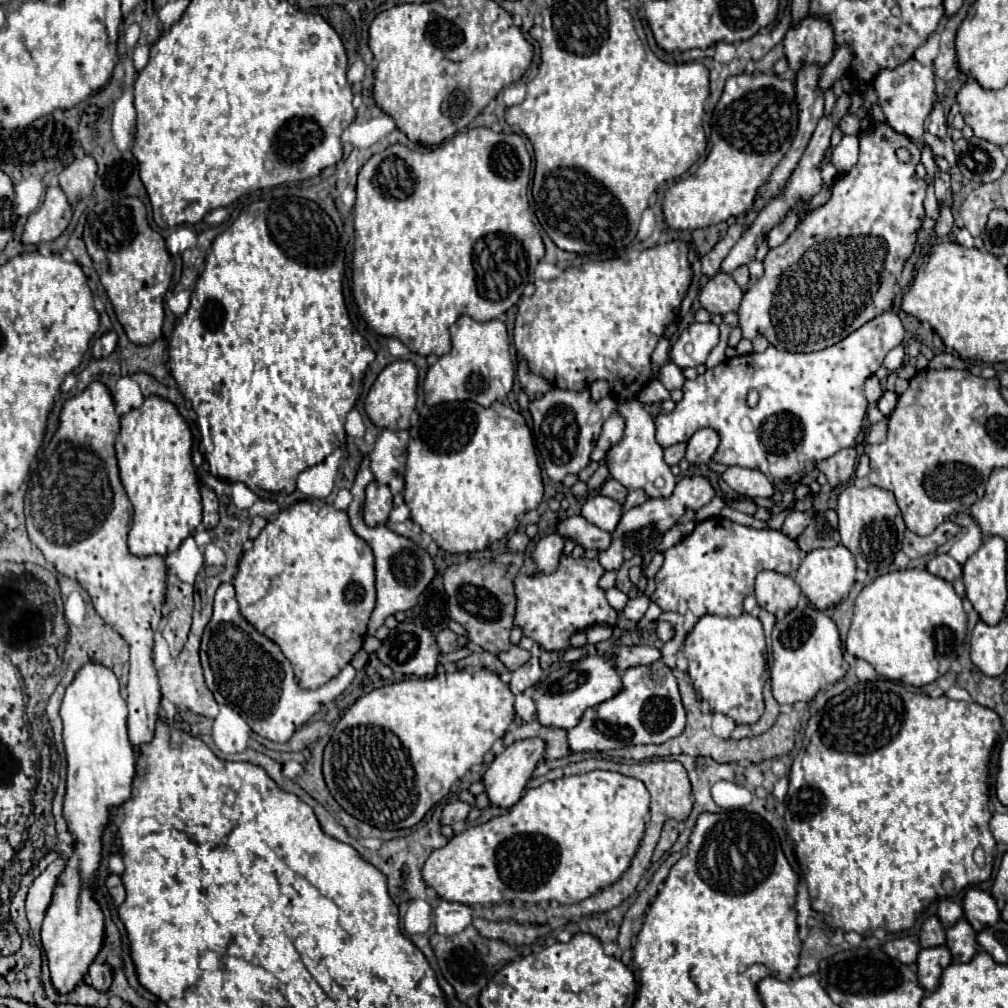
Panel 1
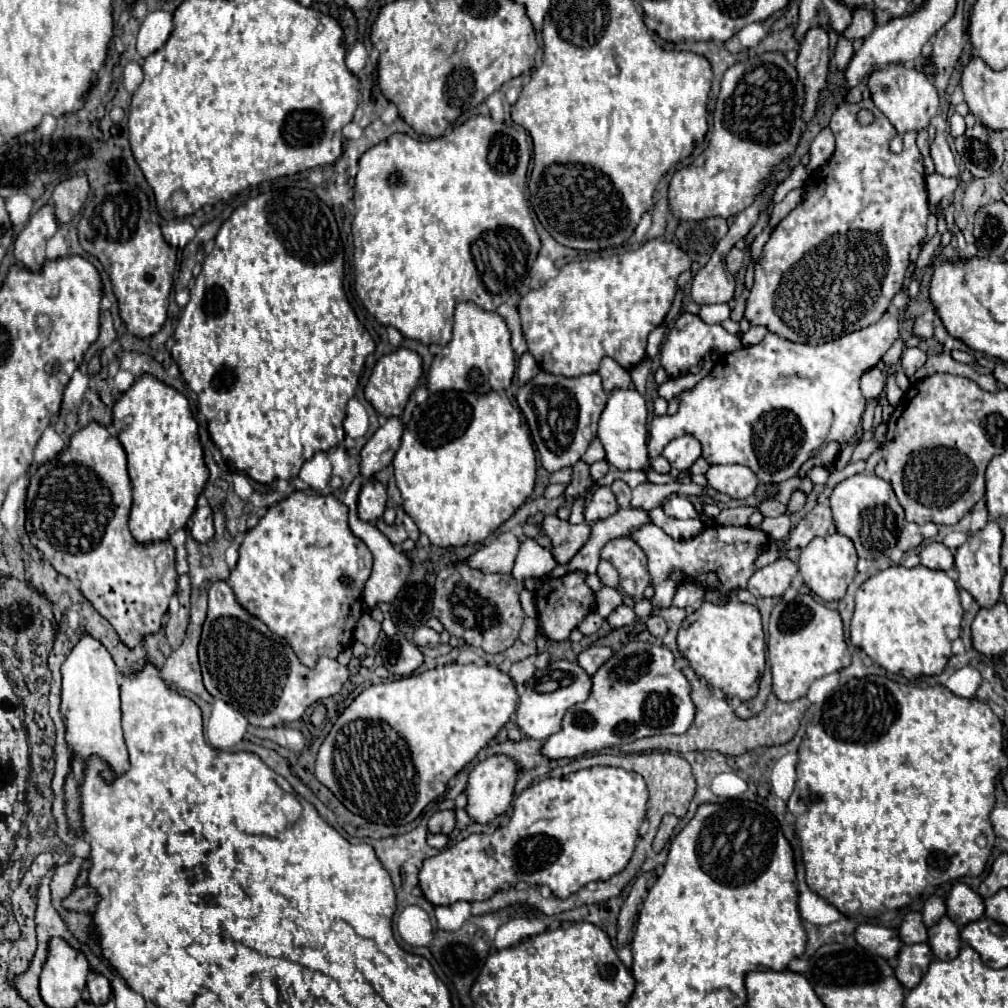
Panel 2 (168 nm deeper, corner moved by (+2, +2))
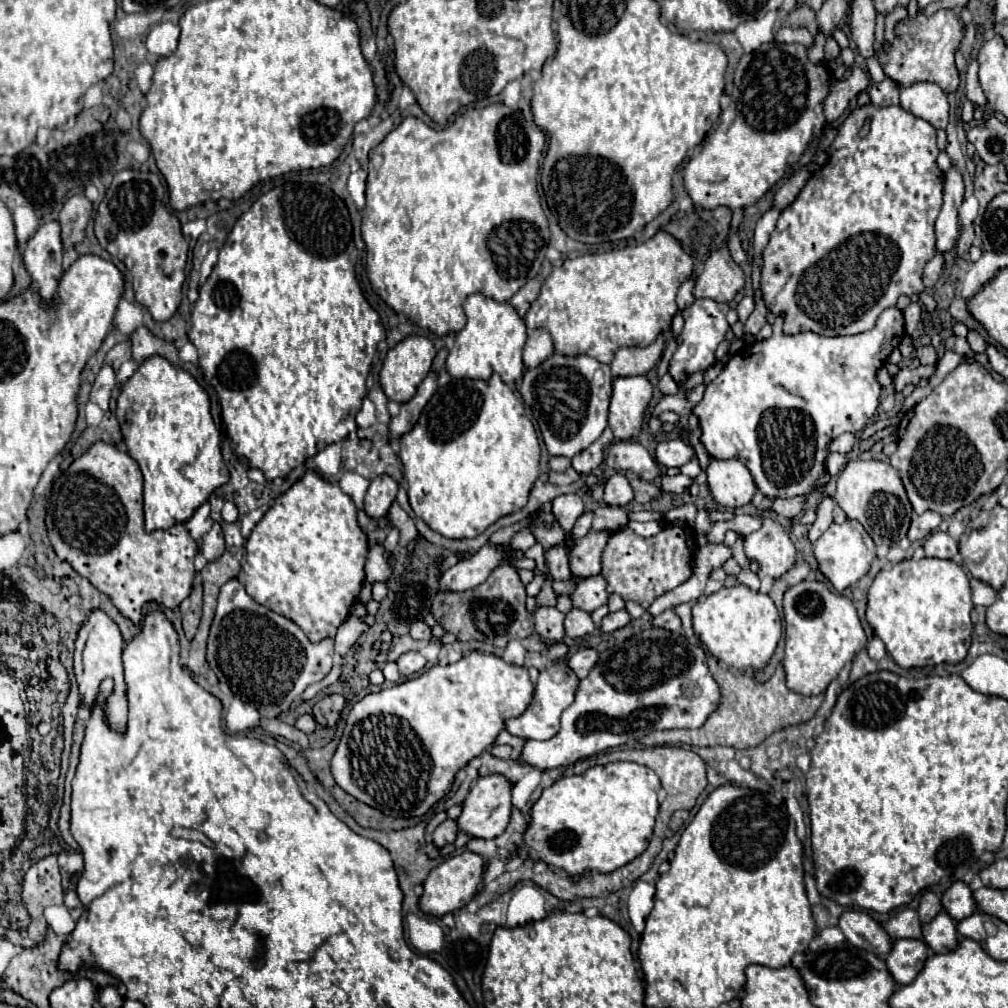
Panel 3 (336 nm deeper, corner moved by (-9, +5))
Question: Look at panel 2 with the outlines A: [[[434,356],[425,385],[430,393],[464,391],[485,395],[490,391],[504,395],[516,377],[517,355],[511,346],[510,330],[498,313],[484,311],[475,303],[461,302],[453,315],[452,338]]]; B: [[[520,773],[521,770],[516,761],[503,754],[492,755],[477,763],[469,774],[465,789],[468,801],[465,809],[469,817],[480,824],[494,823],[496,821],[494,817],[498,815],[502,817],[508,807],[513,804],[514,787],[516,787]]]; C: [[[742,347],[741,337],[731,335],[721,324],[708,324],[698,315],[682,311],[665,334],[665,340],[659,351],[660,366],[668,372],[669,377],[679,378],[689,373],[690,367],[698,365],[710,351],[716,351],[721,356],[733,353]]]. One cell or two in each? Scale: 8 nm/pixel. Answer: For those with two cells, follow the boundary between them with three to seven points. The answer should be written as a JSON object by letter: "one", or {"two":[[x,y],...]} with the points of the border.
{"A":"one","B":"one","C":"one"}

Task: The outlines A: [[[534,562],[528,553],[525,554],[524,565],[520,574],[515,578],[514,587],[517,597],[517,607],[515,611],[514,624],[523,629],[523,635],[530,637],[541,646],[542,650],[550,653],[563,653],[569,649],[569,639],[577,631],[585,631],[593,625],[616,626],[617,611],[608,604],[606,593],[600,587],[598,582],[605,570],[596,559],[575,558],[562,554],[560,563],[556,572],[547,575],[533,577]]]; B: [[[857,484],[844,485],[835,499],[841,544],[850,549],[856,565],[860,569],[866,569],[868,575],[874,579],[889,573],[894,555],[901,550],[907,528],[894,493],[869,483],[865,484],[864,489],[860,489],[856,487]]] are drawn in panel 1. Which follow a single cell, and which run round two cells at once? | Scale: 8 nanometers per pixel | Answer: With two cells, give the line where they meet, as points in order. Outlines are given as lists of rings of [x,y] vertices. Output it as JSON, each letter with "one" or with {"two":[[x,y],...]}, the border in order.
{"A":"one","B":"one"}

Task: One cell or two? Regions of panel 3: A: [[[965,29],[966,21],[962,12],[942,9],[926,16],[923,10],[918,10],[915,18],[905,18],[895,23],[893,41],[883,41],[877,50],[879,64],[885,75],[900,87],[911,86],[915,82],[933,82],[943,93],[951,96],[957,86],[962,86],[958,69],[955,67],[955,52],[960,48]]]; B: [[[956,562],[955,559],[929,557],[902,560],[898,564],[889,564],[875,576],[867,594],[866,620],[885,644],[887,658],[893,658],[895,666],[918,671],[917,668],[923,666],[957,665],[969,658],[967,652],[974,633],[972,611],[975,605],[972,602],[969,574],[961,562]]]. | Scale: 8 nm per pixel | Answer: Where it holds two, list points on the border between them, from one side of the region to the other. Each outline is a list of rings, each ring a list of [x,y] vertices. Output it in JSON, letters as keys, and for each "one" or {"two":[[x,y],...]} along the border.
{"A":"one","B":"one"}

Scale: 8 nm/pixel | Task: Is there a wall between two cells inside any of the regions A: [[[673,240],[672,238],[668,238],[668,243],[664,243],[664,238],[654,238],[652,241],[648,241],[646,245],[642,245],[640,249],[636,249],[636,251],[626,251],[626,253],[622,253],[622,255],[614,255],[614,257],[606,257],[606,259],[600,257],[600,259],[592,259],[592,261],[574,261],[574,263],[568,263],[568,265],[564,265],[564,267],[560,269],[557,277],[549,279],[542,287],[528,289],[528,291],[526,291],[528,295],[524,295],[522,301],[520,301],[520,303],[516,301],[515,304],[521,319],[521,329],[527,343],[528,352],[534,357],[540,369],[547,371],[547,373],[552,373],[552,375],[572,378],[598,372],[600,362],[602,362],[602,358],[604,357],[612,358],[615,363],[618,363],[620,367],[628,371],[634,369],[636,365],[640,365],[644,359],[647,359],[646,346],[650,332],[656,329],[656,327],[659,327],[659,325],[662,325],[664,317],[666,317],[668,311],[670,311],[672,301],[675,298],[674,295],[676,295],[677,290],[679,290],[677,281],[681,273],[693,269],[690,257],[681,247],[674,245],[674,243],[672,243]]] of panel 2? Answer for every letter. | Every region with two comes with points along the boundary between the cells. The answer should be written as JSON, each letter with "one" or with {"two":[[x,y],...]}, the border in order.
{"A":"one"}

